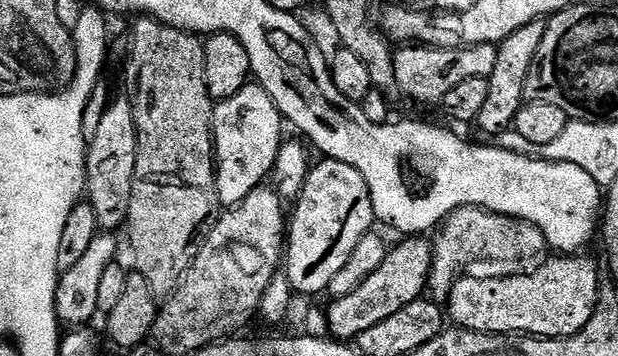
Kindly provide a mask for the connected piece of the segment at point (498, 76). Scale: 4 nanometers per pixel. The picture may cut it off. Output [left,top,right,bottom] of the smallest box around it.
[476,20,546,138]

